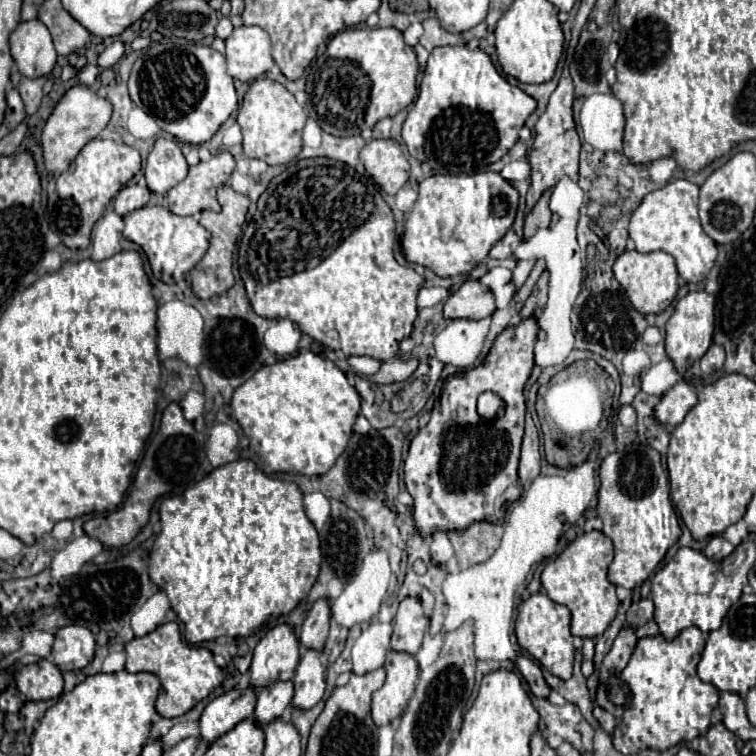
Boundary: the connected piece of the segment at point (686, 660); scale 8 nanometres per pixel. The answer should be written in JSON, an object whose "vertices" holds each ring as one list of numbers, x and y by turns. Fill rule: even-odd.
{"vertices":[[697,627,683,629,671,641,667,641,663,635,643,637,637,641,637,647,627,667,617,677,611,677,609,681,597,687,597,697,595,697,597,705,609,711,617,723,613,733,613,745,617,751,621,751,623,755,639,753,641,749,665,751,681,741,691,741,693,737,699,737,709,729,711,713,719,701,719,691,713,685,703,683,697,676,697,663,701,659,703,647,705,647,705,637]]}

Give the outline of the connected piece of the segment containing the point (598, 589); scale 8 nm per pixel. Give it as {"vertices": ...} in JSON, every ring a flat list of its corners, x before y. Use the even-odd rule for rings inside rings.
{"vertices":[[591,531,571,541,563,553,549,561,541,573,547,595,571,611,571,633,577,637,597,637,613,621,619,609,615,585,607,579,607,567,613,561,613,543,601,531]]}

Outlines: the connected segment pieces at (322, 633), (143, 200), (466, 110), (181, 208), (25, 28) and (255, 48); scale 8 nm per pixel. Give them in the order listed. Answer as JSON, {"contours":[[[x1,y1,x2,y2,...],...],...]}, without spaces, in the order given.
{"contours":[[[321,597,313,603,313,607,307,613,307,619,303,621,303,627,299,631,301,647,309,649,323,649,327,633,329,633,329,599]],[[133,183,133,185,123,187,123,189,117,193,113,207,115,207,115,211,117,211,119,215,127,215,127,213,131,213,131,211,135,211,135,209,147,205,149,197,151,197,151,191,147,189,147,185,143,185,143,183]],[[467,45,437,47,429,55,423,79,419,83,419,95,403,123,403,141,409,155,429,163,435,173,477,173,499,161,515,145,525,119,535,111,535,107,537,101,519,87,509,85,485,51,469,49]],[[219,153,209,161,189,169,189,175,167,193,167,207,177,215,197,215,203,209,217,211,219,203,215,191,219,185,227,183,235,169,235,159,231,153]],[[41,19,23,21,11,33,11,55,17,63,17,69,25,77,49,75,57,61,57,51,49,29]],[[247,25,237,27,227,37,225,43,227,43,225,53,227,73,233,79,247,81,250,87,255,79,267,77,279,81,285,87,279,67,273,63,271,57,269,35,261,27,247,27]]]}

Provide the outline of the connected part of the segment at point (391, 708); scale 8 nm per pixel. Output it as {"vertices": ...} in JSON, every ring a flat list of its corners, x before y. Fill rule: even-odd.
{"vertices":[[389,649,383,667,387,679,385,685,373,693,371,703,371,715,379,727,403,713,419,677,419,665,411,653]]}

